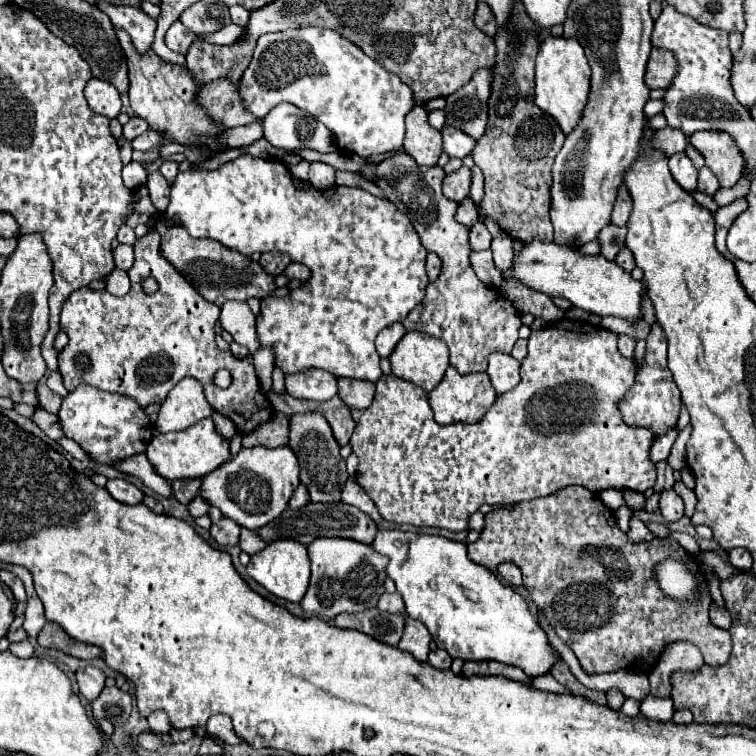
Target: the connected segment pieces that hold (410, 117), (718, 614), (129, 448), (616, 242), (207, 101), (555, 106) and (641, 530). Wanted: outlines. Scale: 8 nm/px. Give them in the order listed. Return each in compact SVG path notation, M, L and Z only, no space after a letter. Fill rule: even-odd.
M423 107L411 109L405 117L405 151L419 163L419 165L437 165L443 147L441 147L441 133L427 123L427 111Z
M713 601L713 605L709 607L709 615L711 615L711 623L713 623L713 625L717 625L717 627L721 627L721 629L729 629L731 617L729 617L729 613L727 613L725 607L721 607L721 605L717 605L717 603Z
M79 385L79 389L71 391L63 399L59 409L59 425L65 437L73 439L95 463L101 465L113 465L133 455L145 453L155 433L149 415L145 409L139 409L131 397L119 397L119 393L103 393L101 389L91 389L91 385Z
M613 223L607 225L601 233L599 233L599 243L601 243L601 255L607 261L613 261L617 257L617 253L625 247L625 235L627 235L627 227L615 227Z
M225 77L219 81L207 83L199 93L199 101L207 109L213 121L219 121L221 125L227 125L227 127L247 125L257 119L253 117L253 113L247 113L247 109L243 109L239 87Z
M545 37L535 59L535 103L559 121L565 133L577 125L577 119L587 103L591 69L583 47L573 37Z
M631 515L631 529L629 529L627 537L629 537L631 541L639 543L639 541L651 541L655 535L645 527L645 523L643 523L639 517Z

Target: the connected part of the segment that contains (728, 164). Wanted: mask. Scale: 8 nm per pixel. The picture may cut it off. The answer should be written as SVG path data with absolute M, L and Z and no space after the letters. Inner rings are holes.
M699 131L689 137L695 149L705 157L705 165L715 173L721 187L733 187L743 171L743 153L729 133Z

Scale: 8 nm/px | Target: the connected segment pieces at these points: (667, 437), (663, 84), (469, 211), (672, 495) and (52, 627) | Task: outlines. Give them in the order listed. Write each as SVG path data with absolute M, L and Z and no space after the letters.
M671 429L669 433L665 433L663 437L657 437L657 439L653 441L653 445L651 445L651 449L649 449L649 459L651 459L653 463L665 461L665 459L669 457L671 447L673 447L673 443L675 443L675 439L677 439L677 433L675 433L675 431L677 431L677 429Z
M653 49L647 61L645 85L649 89L667 89L675 73L677 73L677 63L675 63L673 53L663 51L663 49Z
M467 197L467 199L457 207L455 219L457 219L459 223L463 223L465 227L471 227L471 225L475 225L475 223L477 223L479 213L477 213L477 209L475 209L475 203L473 203L469 197Z
M667 489L667 491L661 493L659 509L661 509L661 513L663 513L667 523L669 521L679 521L683 517L683 513L685 513L683 511L683 501L681 501L681 497L673 489Z
M45 623L45 627L41 629L37 643L41 647L51 647L51 649L59 649L71 657L83 659L83 661L91 661L95 657L101 657L101 649L95 645L87 645L81 641L75 641L73 637L67 635L67 631L55 623Z

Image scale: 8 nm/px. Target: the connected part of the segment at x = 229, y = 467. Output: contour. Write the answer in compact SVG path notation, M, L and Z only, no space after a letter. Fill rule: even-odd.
M251 447L241 449L239 455L235 455L231 461L227 461L219 469L203 477L201 495L213 507L219 507L223 517L229 517L241 527L253 531L267 525L287 509L289 499L297 485L299 485L299 463L289 447L277 447L277 449Z

